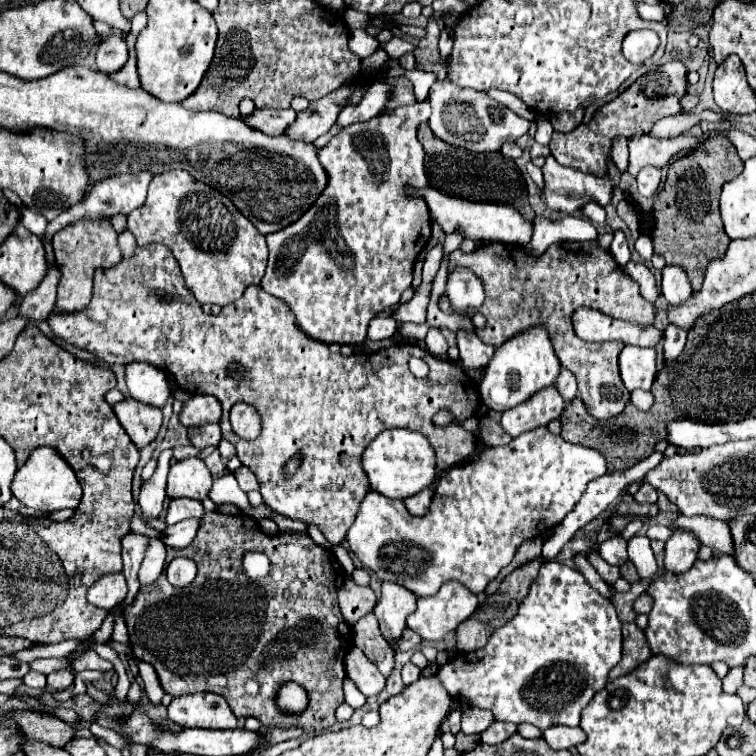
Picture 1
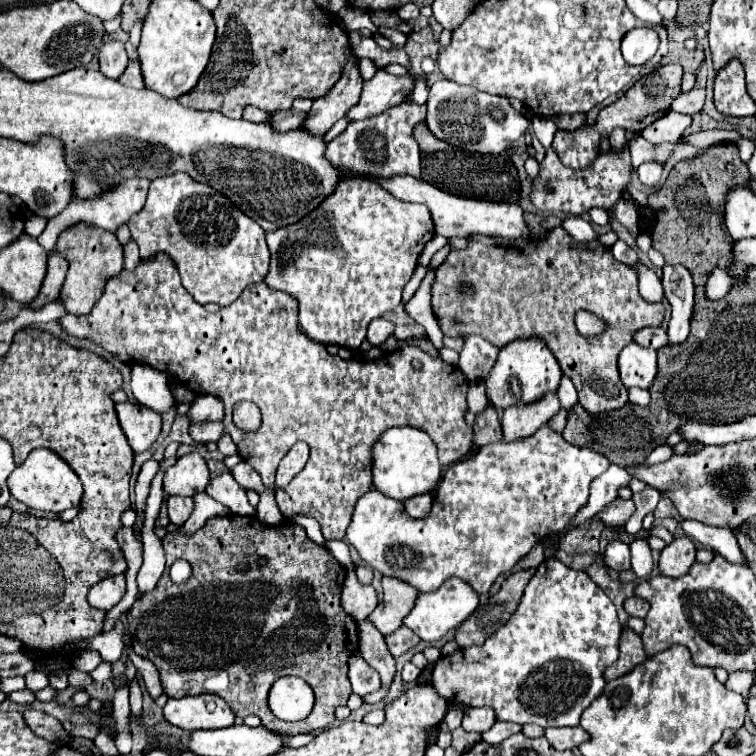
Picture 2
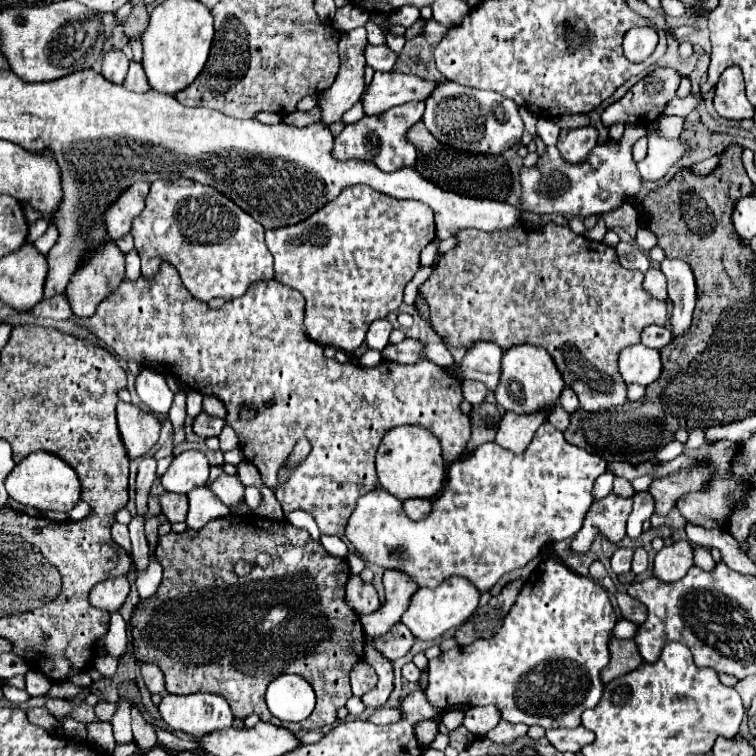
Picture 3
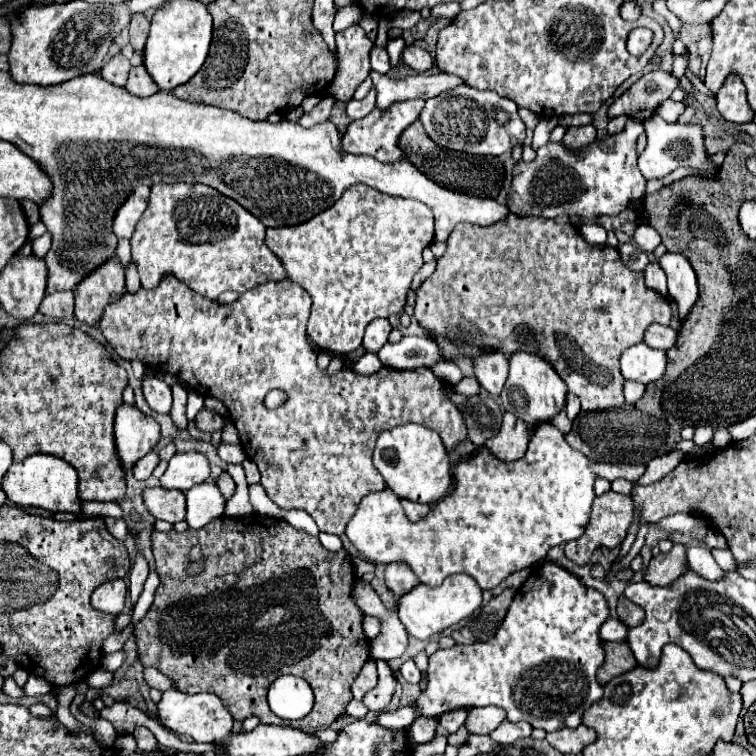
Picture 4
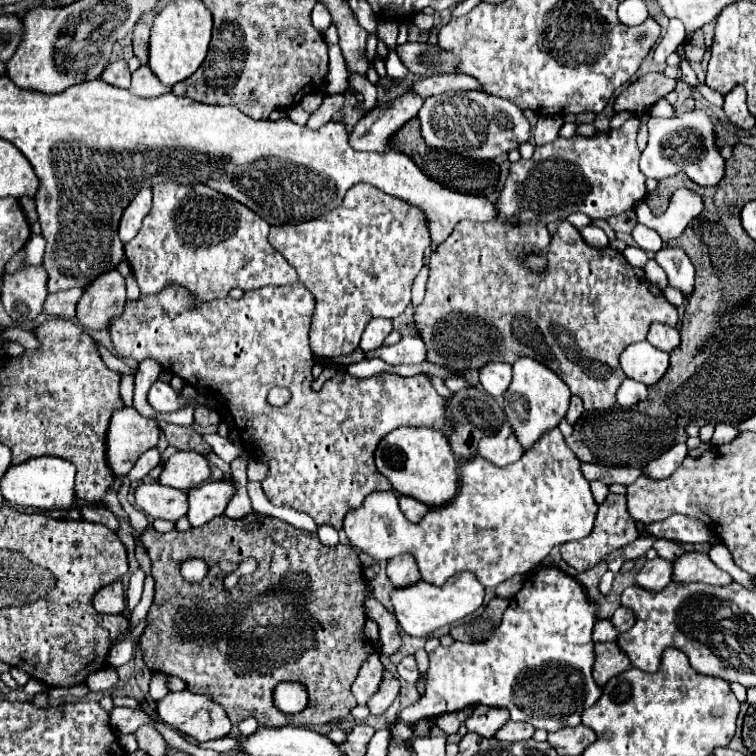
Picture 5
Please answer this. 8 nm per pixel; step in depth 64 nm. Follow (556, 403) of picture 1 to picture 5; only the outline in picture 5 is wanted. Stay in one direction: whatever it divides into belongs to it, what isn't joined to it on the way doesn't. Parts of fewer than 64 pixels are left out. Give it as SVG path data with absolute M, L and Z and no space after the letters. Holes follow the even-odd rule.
M506 420L500 432L480 440L478 454L494 462L496 466L506 466L520 460L520 456L524 454L524 448L520 448L520 442L516 440L516 436L512 436L512 428L508 428L508 420Z

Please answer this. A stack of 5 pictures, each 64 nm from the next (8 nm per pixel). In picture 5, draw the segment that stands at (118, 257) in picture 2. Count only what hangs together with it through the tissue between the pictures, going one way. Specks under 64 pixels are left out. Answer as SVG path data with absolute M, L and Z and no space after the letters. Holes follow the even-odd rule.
M114 268L112 272L104 272L104 276L98 276L96 280L92 280L92 284L88 284L88 288L84 288L84 296L78 300L76 306L76 318L88 330L104 330L108 326L108 320L122 312L124 304L126 304L124 278L118 272L118 268Z

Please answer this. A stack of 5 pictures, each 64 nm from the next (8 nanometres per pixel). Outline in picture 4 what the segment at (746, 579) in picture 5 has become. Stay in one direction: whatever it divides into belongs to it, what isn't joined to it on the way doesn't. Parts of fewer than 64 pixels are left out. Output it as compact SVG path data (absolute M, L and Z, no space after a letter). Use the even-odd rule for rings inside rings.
M712 550L712 556L716 560L716 564L722 568L722 570L734 570L734 560L732 560L732 552L728 550Z

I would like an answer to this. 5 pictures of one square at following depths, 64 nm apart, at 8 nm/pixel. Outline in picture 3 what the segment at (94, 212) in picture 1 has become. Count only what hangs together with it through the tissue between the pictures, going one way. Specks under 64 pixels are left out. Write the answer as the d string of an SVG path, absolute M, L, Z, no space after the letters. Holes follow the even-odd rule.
M134 182L108 206L108 212L104 212L104 226L108 228L108 236L112 240L118 240L126 232L130 232L132 218L136 218L144 210L148 186L148 182ZM52 222L52 224L48 226L48 230L46 230L38 240L34 240L34 246L36 246L42 254L48 254L48 250L56 244L56 240L58 240L58 228L56 228L56 222Z

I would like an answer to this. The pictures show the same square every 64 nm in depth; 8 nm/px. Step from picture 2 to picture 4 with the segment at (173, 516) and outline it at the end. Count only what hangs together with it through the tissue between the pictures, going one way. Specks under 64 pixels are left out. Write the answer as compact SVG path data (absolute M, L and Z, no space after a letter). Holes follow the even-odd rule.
M162 486L146 488L144 502L152 516L166 520L166 522L180 522L186 516L186 496L180 490L168 490Z

